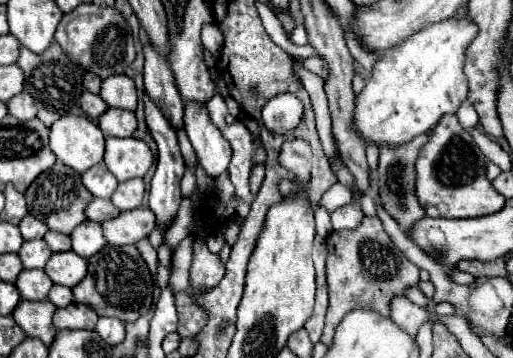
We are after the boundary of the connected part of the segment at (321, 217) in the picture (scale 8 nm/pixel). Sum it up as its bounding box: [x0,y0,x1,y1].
[314,204,330,236]

